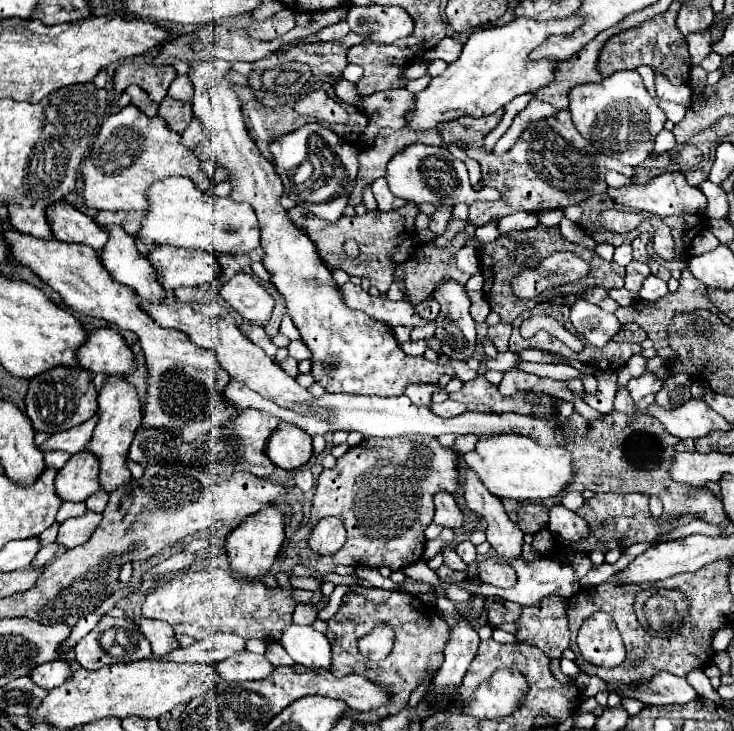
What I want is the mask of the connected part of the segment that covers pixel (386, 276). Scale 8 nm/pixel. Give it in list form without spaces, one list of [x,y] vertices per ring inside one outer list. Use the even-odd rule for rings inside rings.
[[[408,202],[406,206],[394,210],[394,212],[366,212],[364,216],[342,216],[338,222],[328,222],[322,220],[318,216],[314,216],[312,212],[306,212],[300,206],[294,206],[292,210],[288,210],[292,222],[302,228],[306,232],[306,236],[314,242],[322,262],[330,268],[330,270],[344,270],[348,276],[368,276],[370,284],[376,286],[380,292],[386,292],[392,284],[392,274],[394,274],[394,266],[396,262],[392,260],[392,250],[396,246],[400,246],[406,238],[412,238],[414,234],[414,220],[418,216],[418,206]],[[302,222],[302,224],[300,224]],[[346,240],[356,240],[360,254],[358,258],[350,258],[344,250],[344,242]]]

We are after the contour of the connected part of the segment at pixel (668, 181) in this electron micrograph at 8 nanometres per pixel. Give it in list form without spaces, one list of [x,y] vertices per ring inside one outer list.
[[[664,172],[652,180],[648,180],[646,184],[630,184],[630,186],[622,186],[622,188],[608,188],[608,194],[612,194],[612,200],[618,204],[628,206],[630,210],[642,210],[642,212],[650,212],[656,216],[672,216],[672,214],[694,214],[694,212],[704,212],[706,208],[706,196],[690,186],[686,182],[686,178],[680,172]]]

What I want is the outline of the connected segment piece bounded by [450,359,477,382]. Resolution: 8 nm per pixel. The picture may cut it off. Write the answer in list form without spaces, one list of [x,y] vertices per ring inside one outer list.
[[[451,359],[450,363],[452,363],[452,368],[454,369],[454,377],[460,378],[464,382],[477,376],[477,371],[471,370],[464,361]]]

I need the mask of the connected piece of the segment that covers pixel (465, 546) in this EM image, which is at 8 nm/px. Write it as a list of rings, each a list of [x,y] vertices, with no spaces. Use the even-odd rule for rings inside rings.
[[[464,540],[464,542],[460,542],[458,546],[456,546],[456,554],[466,562],[466,564],[472,564],[472,562],[476,562],[476,546],[470,542],[470,540]]]

